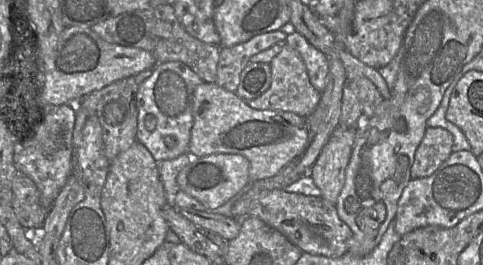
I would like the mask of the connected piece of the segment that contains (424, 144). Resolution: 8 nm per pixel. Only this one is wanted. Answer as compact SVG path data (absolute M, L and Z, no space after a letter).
M427 127L419 144L413 165L411 178L431 176L452 154L453 136L446 129Z

